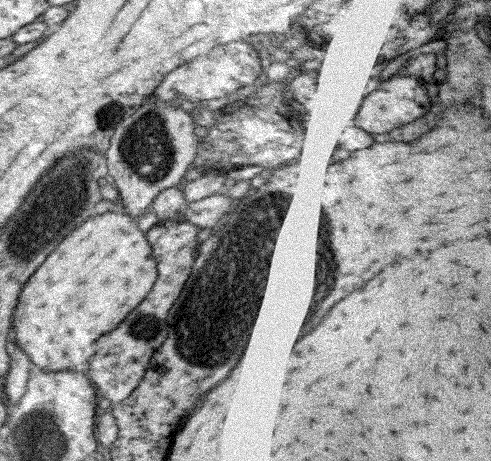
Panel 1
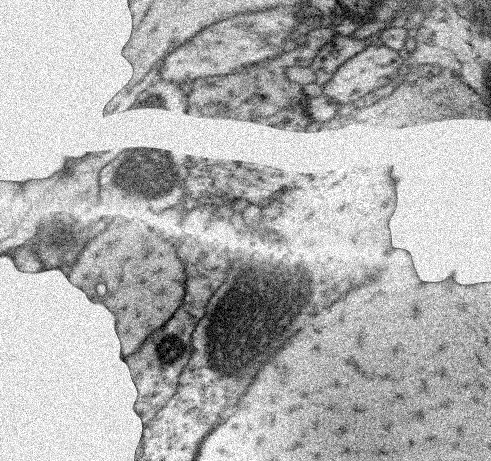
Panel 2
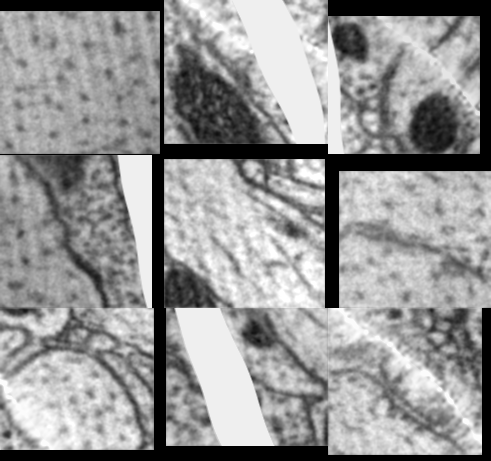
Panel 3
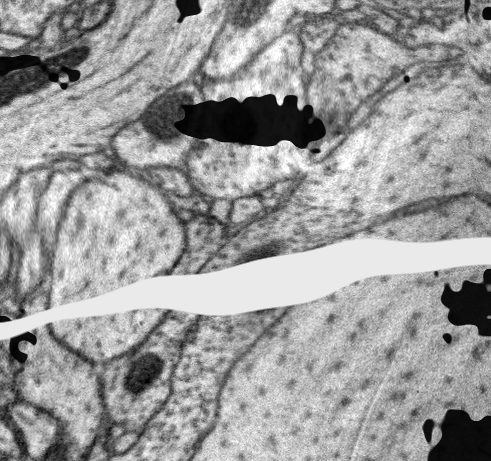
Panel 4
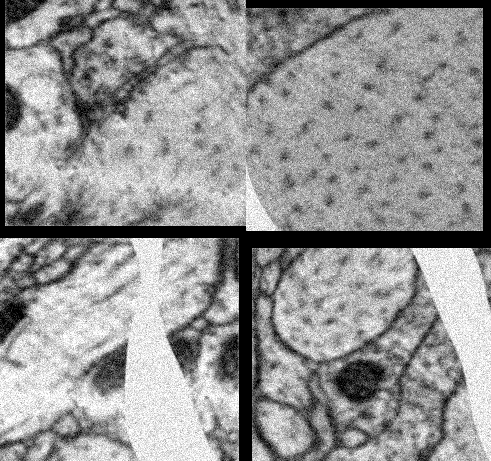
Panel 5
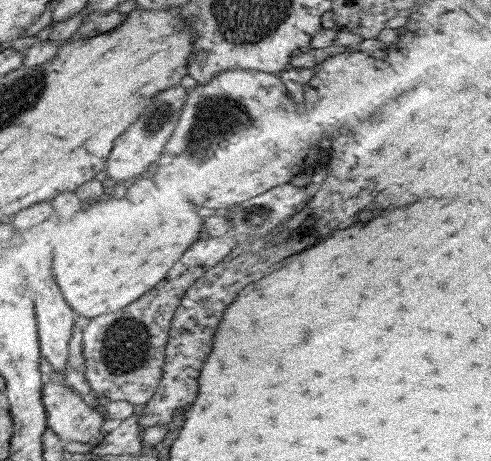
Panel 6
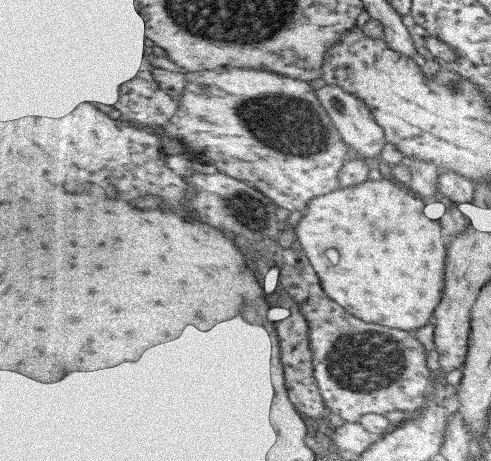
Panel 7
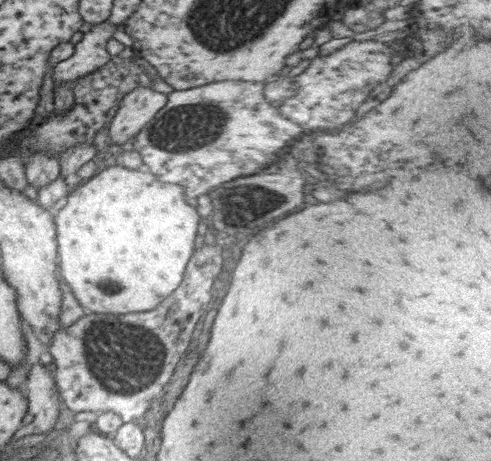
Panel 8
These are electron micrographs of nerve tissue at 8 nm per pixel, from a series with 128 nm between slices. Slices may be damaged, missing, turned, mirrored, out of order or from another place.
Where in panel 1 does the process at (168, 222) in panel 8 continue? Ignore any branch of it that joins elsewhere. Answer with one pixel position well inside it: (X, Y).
(90, 280)

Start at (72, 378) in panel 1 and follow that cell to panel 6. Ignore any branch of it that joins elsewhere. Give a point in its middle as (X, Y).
(55, 322)

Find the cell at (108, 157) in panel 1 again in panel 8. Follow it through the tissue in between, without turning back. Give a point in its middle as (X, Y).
(137, 108)

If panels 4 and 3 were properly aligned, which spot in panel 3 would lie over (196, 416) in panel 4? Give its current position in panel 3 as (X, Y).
(101, 254)

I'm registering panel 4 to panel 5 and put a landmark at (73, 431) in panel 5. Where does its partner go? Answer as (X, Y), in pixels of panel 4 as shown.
(104, 161)

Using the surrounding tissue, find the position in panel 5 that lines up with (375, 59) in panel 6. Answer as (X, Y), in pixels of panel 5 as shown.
(141, 22)

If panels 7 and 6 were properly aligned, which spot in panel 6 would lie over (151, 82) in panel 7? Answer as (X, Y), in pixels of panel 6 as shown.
(308, 89)

